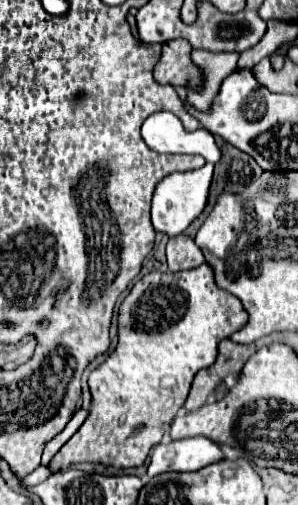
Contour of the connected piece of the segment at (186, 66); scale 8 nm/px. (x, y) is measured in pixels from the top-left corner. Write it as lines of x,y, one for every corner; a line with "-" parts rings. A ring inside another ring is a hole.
174,39
162,45
162,57
154,67
154,79
162,85
198,87
200,73
190,61
190,43
186,39

